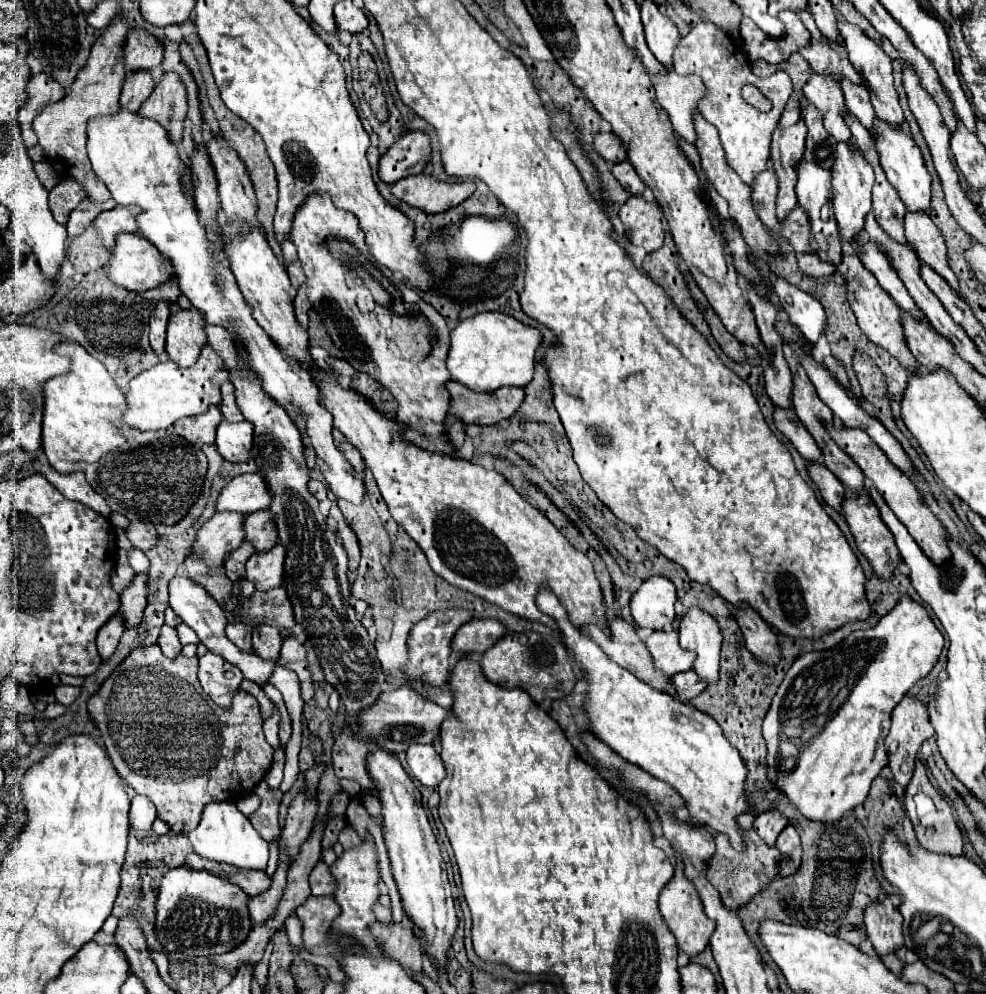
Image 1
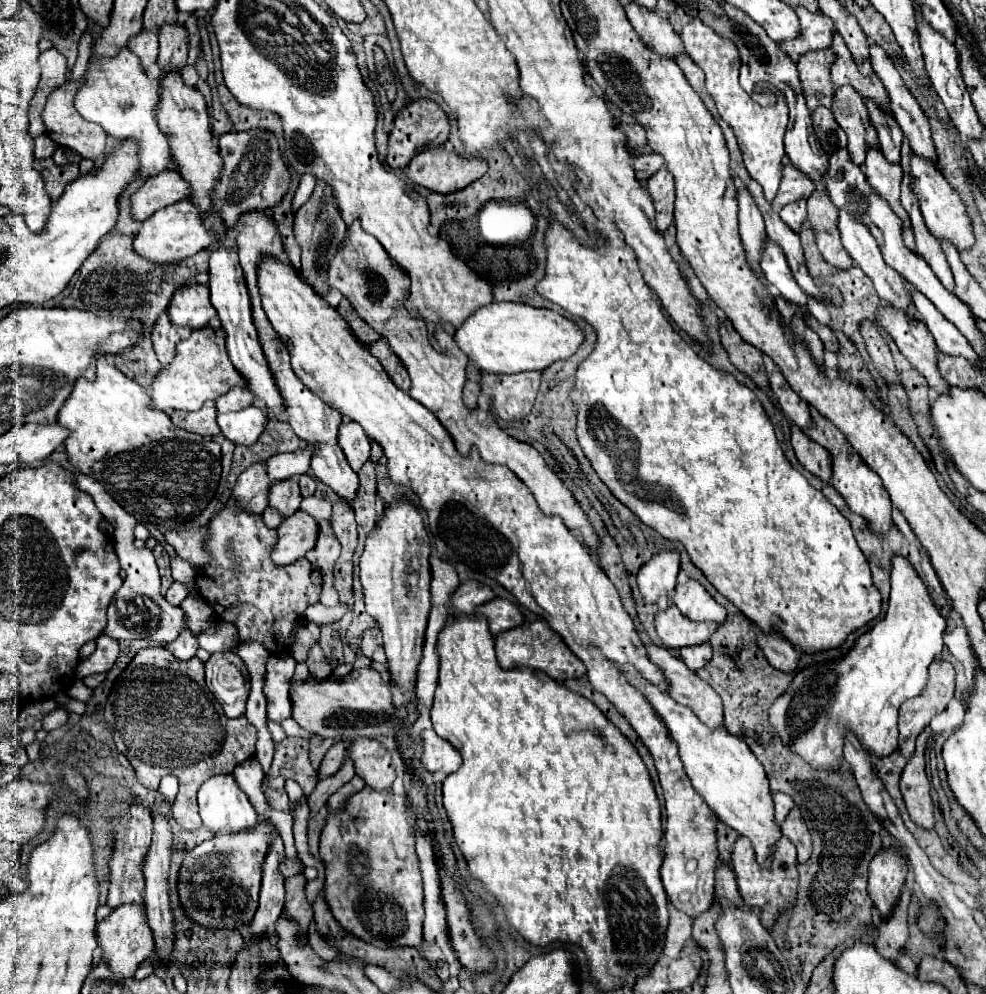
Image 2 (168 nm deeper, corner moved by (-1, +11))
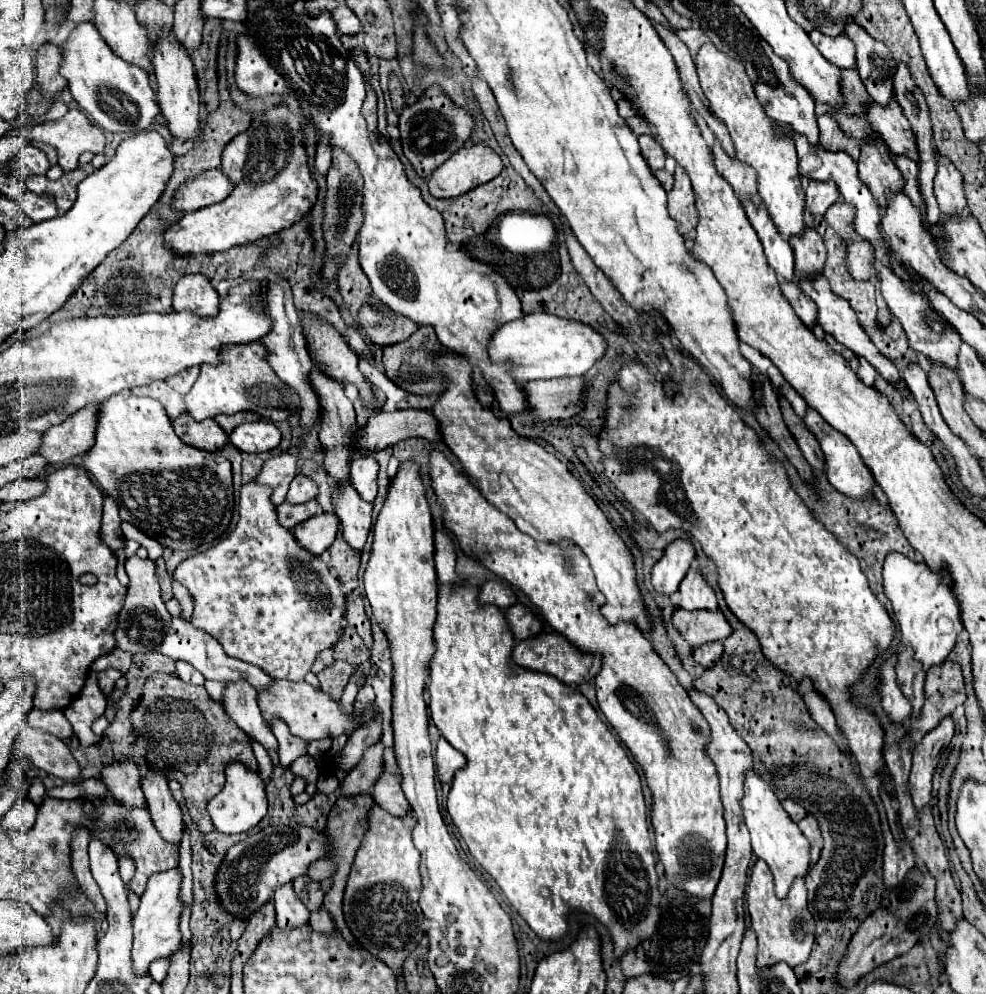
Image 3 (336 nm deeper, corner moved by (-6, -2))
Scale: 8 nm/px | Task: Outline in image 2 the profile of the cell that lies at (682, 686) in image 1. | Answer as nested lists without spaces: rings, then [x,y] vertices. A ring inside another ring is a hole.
[[[710,642],[706,644],[698,644],[698,646],[690,646],[690,648],[682,648],[682,662],[690,668],[690,670],[700,670],[702,666],[706,666],[712,658],[712,646]]]

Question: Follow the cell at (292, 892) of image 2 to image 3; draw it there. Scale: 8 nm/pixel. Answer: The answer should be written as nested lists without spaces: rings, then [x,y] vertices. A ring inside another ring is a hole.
[[[297,877],[293,881],[295,895],[305,903],[309,911],[317,911],[323,905],[323,891],[319,889],[319,883],[307,881],[307,877]]]

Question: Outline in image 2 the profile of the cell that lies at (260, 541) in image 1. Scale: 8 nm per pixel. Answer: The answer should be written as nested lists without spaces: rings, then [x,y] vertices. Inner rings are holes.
[[[284,480],[282,484],[272,484],[270,488],[270,506],[278,508],[280,514],[284,518],[288,518],[292,512],[296,512],[300,508],[302,496],[300,496],[300,488],[298,488],[298,480]]]

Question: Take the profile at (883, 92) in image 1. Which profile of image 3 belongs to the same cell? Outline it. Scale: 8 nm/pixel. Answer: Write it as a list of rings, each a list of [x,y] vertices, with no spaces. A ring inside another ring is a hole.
[[[935,149],[935,157],[937,157],[935,197],[937,197],[941,213],[955,213],[955,209],[959,209],[959,213],[965,211],[967,201],[963,197],[963,177],[961,177],[961,173],[937,149]]]

